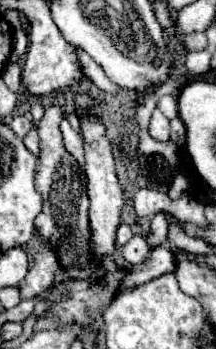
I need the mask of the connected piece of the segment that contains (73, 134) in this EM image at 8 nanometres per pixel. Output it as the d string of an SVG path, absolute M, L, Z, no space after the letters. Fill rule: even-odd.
M62 120L62 140L64 140L64 148L76 158L76 162L80 166L85 166L84 152L82 152L82 140L78 138L78 132L72 130L72 126L68 124L68 120Z

